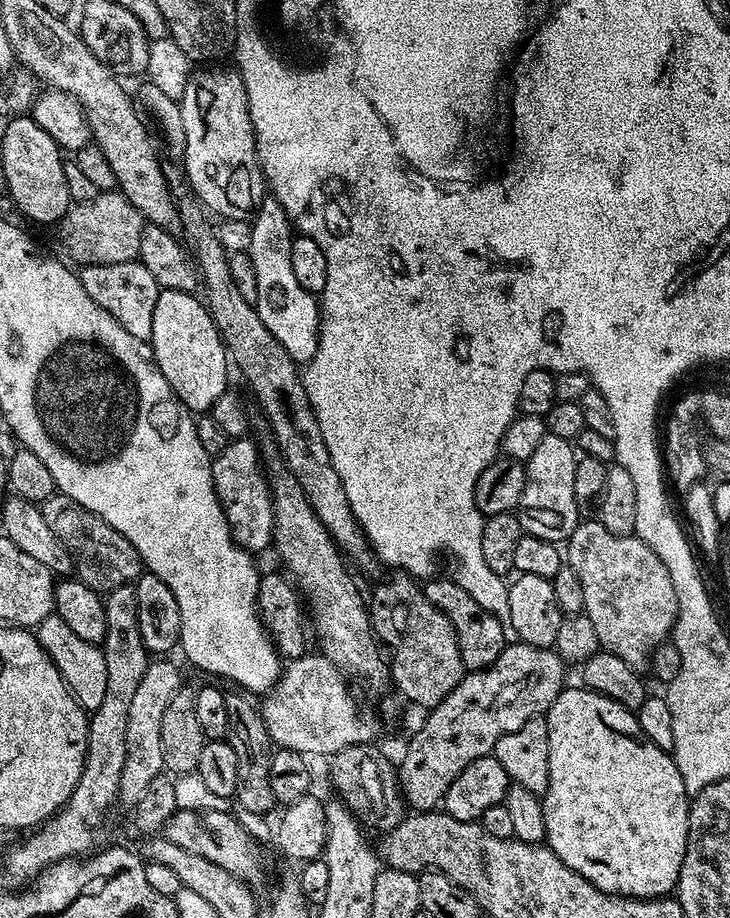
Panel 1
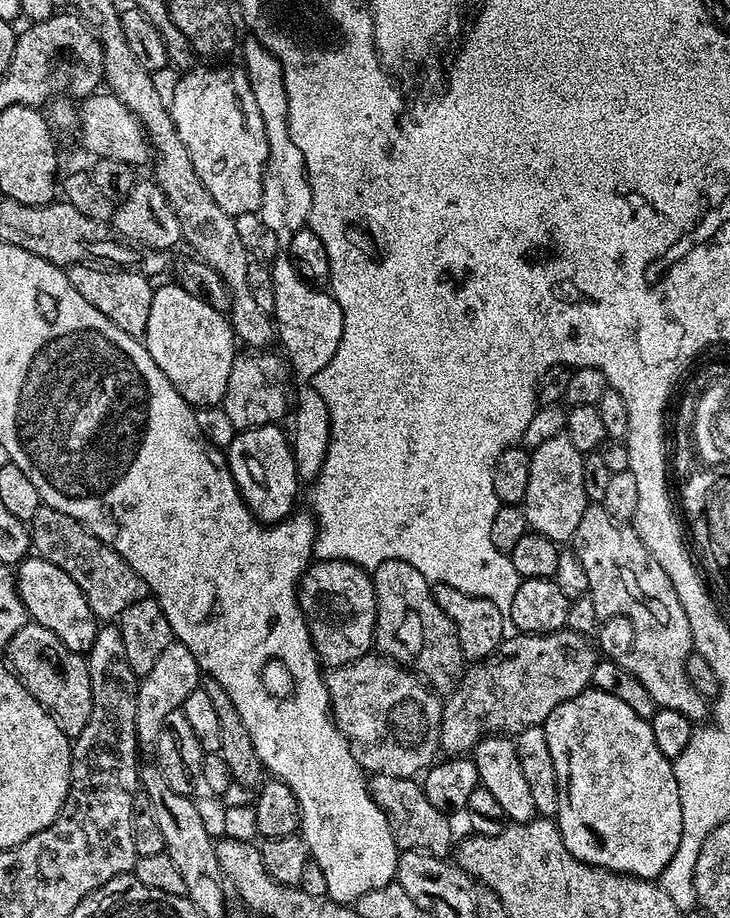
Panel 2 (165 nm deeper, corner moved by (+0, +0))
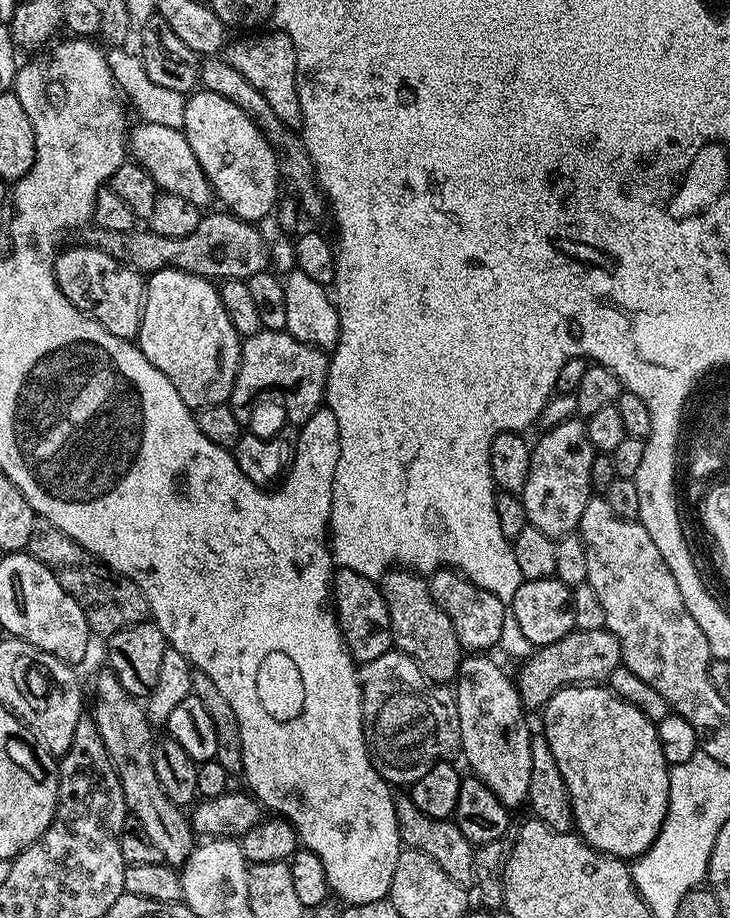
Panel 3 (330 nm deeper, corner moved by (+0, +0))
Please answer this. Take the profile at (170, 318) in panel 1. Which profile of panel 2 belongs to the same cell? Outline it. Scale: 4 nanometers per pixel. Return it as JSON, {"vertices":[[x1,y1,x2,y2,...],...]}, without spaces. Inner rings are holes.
{"vertices":[[175,282,164,284,161,288,159,285,152,293,152,301,150,302,150,322,146,326,146,334,142,337,142,344,143,347,148,349,148,356,154,358,156,371,161,372,164,379,171,382,174,390,178,390,178,394,187,402,187,404,191,404,193,409,223,405,224,395,226,394,226,382,230,382,230,370,238,355,238,341,236,337,232,335,232,326,228,323,228,317,225,313,214,310,210,306,206,306,206,302,194,298,194,294,186,294,186,290,182,290,180,285]]}

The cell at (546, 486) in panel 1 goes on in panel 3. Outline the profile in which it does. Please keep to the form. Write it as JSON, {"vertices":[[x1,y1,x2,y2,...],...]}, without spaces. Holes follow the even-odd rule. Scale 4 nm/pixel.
{"vertices":[[580,418,567,420,539,434,540,441,532,444,530,474,522,499,529,525,542,530,542,534,559,538,579,529,582,510,586,510,586,502,593,499,590,466,598,452,587,436,585,421]]}

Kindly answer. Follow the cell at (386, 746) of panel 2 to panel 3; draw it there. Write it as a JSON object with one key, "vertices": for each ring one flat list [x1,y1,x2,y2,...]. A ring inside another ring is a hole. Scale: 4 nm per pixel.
{"vertices":[[393,650,363,665,359,673,364,739,368,742,372,765,389,785,410,786,426,770,451,761,452,755,460,752,455,695,448,690,434,690,414,658]]}

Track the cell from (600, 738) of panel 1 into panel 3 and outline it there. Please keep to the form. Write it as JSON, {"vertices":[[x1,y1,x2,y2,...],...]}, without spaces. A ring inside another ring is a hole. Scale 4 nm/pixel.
{"vertices":[[569,686,558,690,544,705,542,715,542,735,548,739,554,762,558,762,558,770,562,770,572,803,575,831,591,848,608,856,641,856,658,838,670,798,670,765,662,758,656,725,604,686]]}

